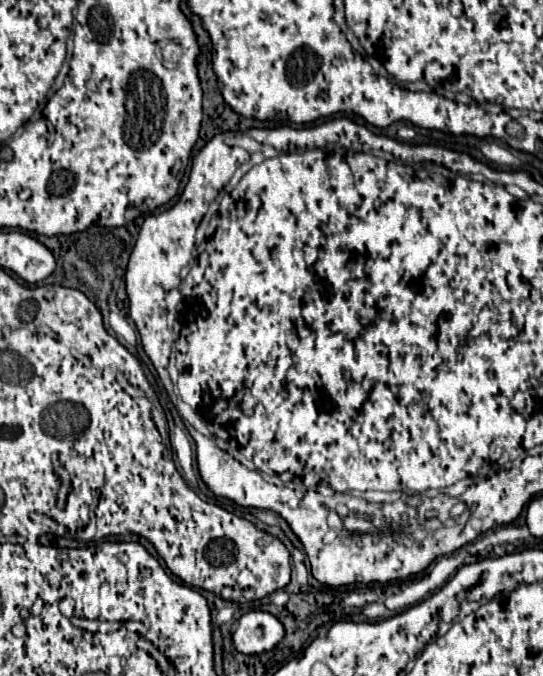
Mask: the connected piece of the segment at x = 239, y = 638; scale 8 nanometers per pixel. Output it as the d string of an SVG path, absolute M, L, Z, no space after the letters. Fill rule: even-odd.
M246 612L232 634L234 648L242 654L262 654L284 638L284 626L270 612Z

